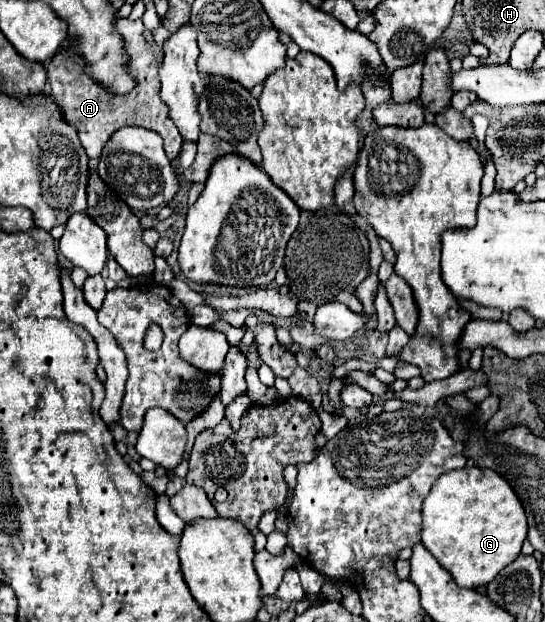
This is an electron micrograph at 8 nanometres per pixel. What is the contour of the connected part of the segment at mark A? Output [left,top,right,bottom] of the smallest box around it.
[47,19,183,161]

